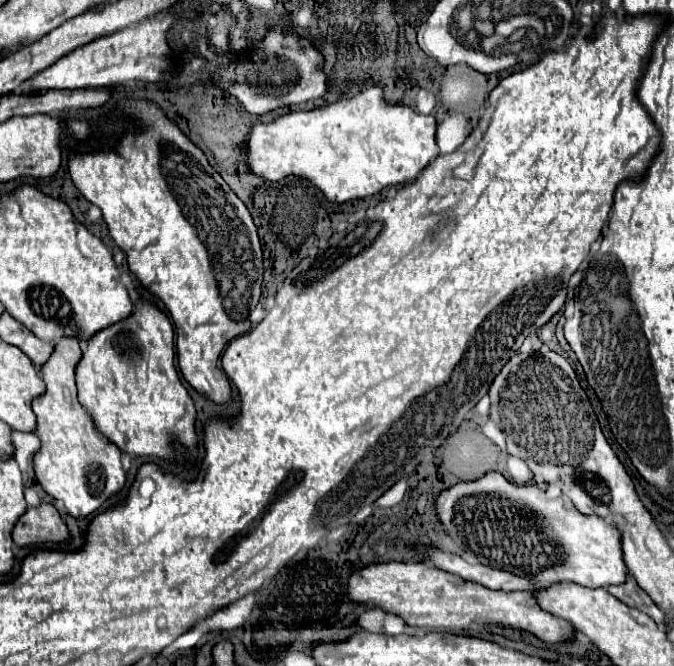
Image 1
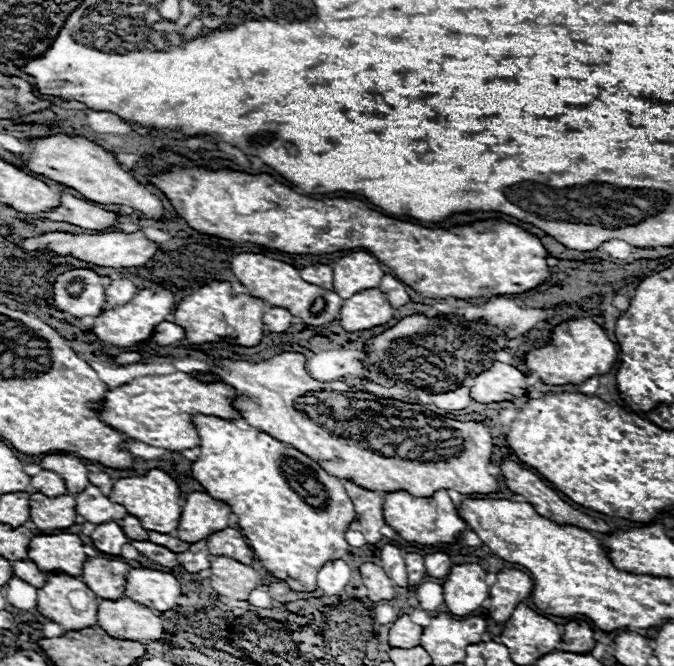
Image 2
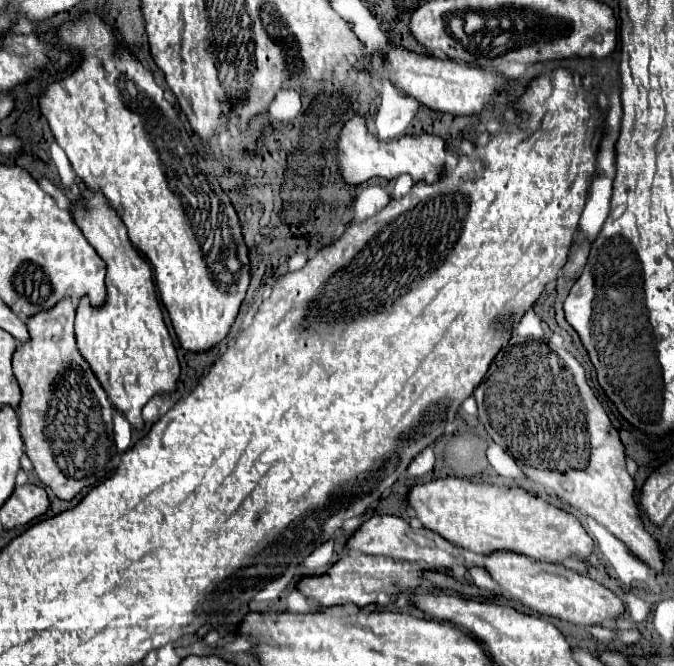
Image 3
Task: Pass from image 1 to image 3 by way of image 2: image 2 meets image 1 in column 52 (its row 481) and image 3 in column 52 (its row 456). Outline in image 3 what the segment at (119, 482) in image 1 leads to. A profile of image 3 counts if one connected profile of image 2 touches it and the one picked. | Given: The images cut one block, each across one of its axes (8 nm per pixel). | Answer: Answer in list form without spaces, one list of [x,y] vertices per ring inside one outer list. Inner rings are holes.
[[[64,298],[54,310],[30,318],[26,322],[30,340],[18,346],[12,362],[22,390],[20,434],[24,450],[34,462],[36,476],[66,502],[84,488],[102,484],[120,462],[112,432],[112,406],[94,374],[90,374],[90,366],[78,356],[74,316],[74,302]]]

